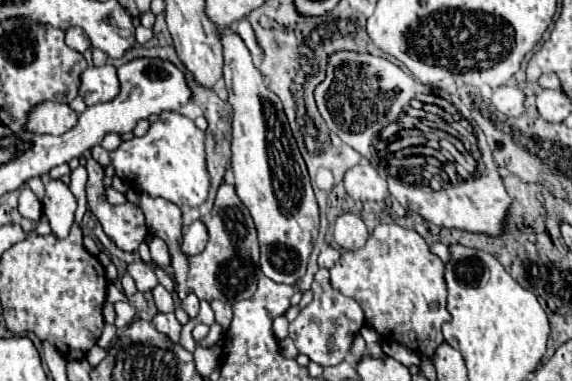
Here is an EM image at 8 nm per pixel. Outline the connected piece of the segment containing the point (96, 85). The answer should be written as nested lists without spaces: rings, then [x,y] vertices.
[[[102,65],[102,67],[88,67],[82,75],[80,85],[80,97],[86,105],[96,105],[104,101],[112,101],[120,93],[120,81],[116,77],[114,65]]]

